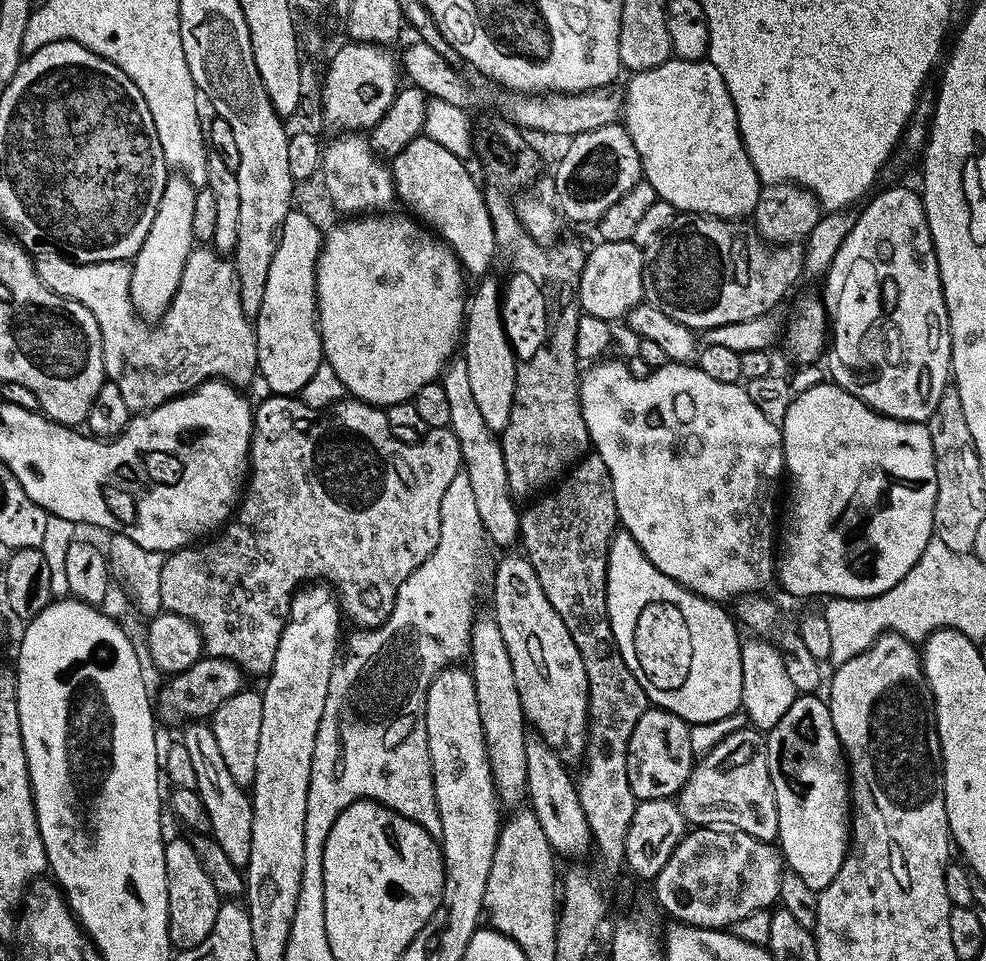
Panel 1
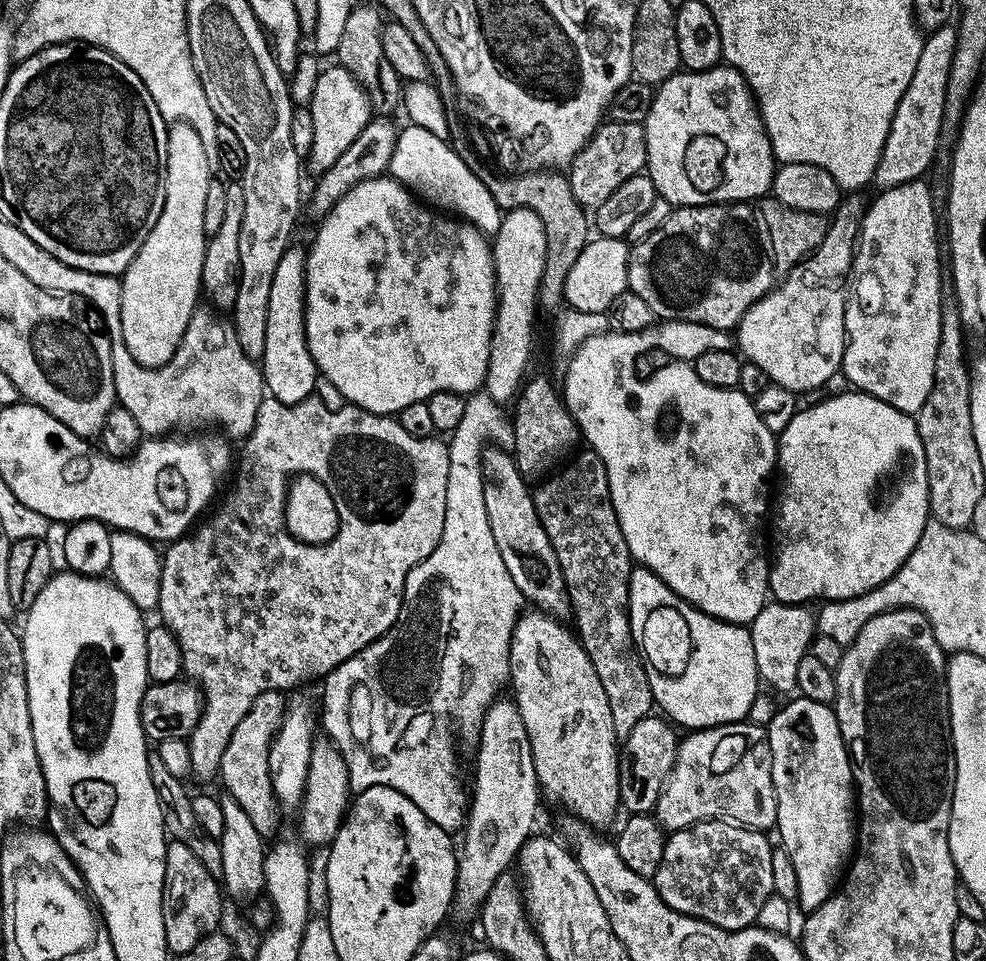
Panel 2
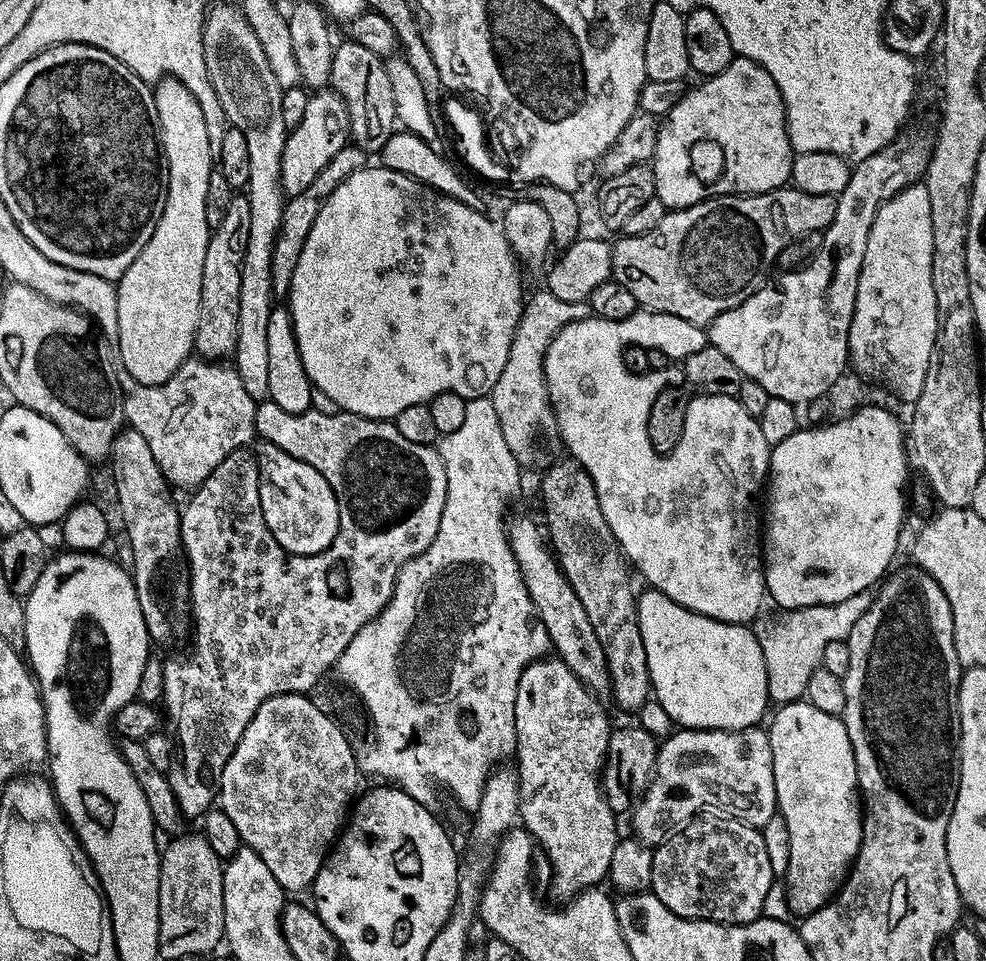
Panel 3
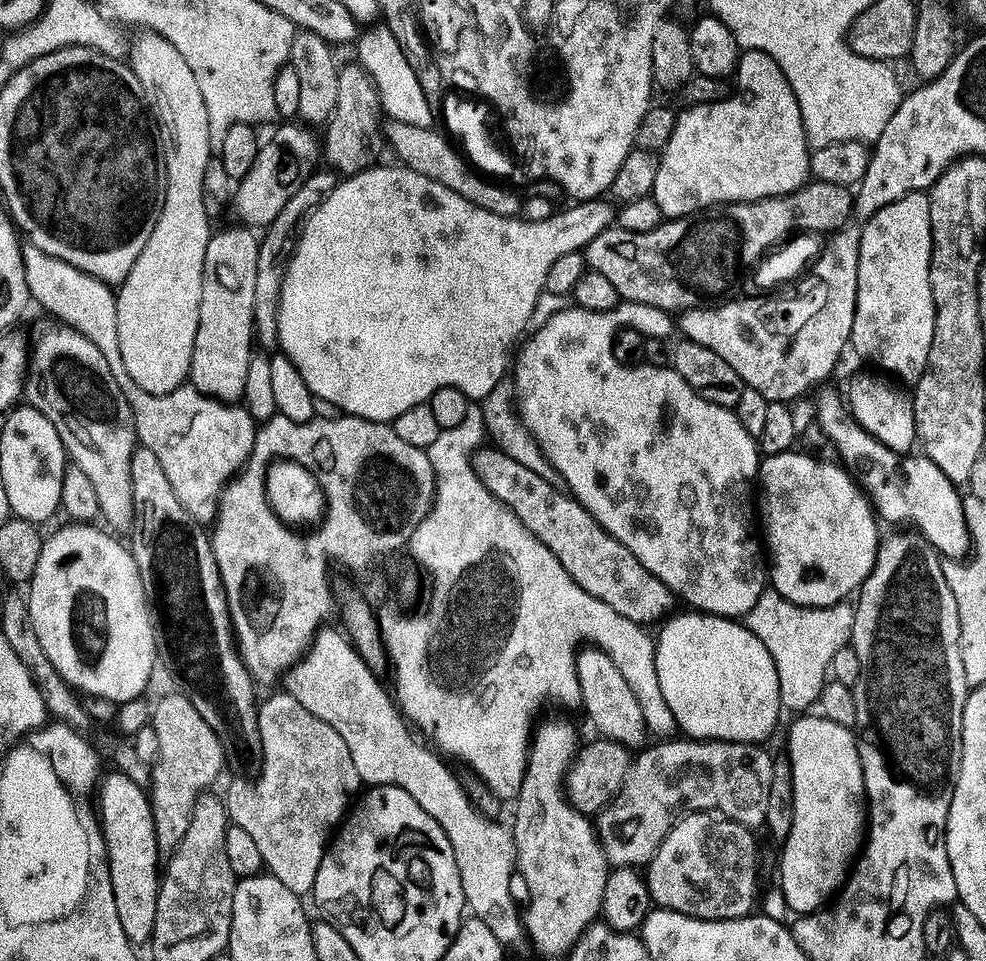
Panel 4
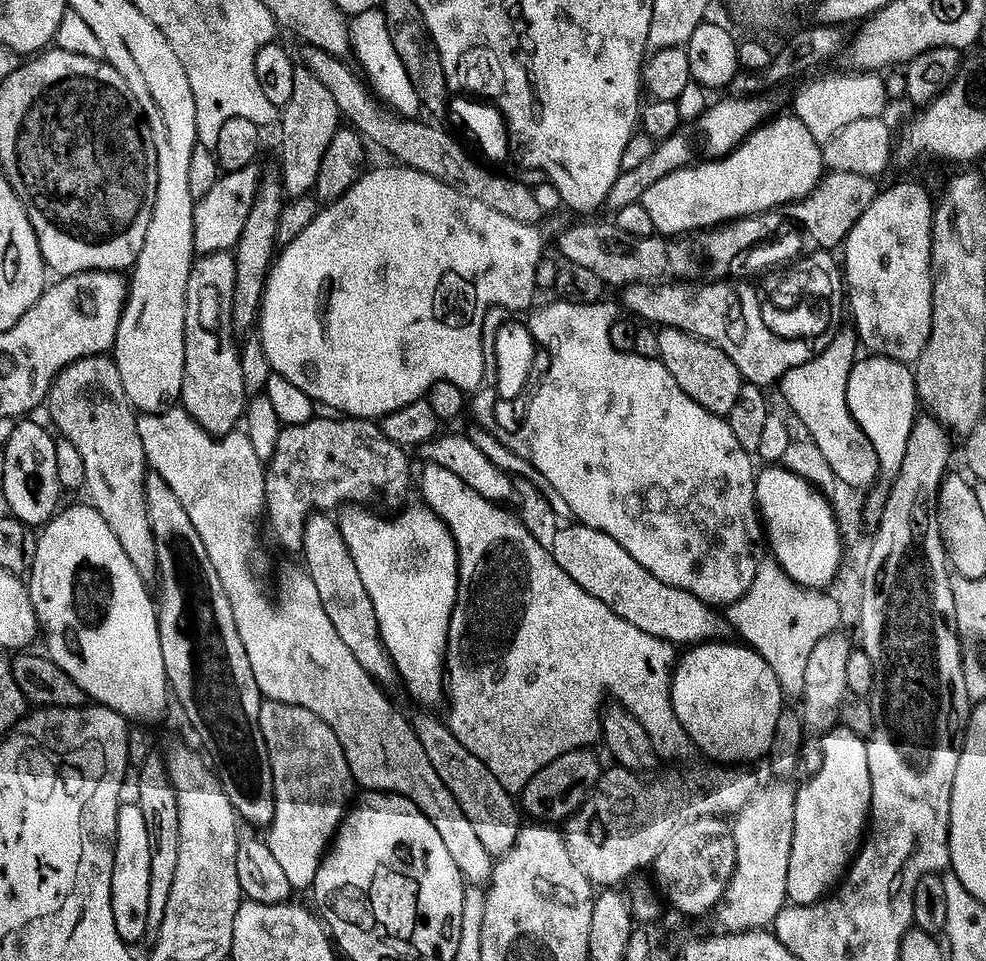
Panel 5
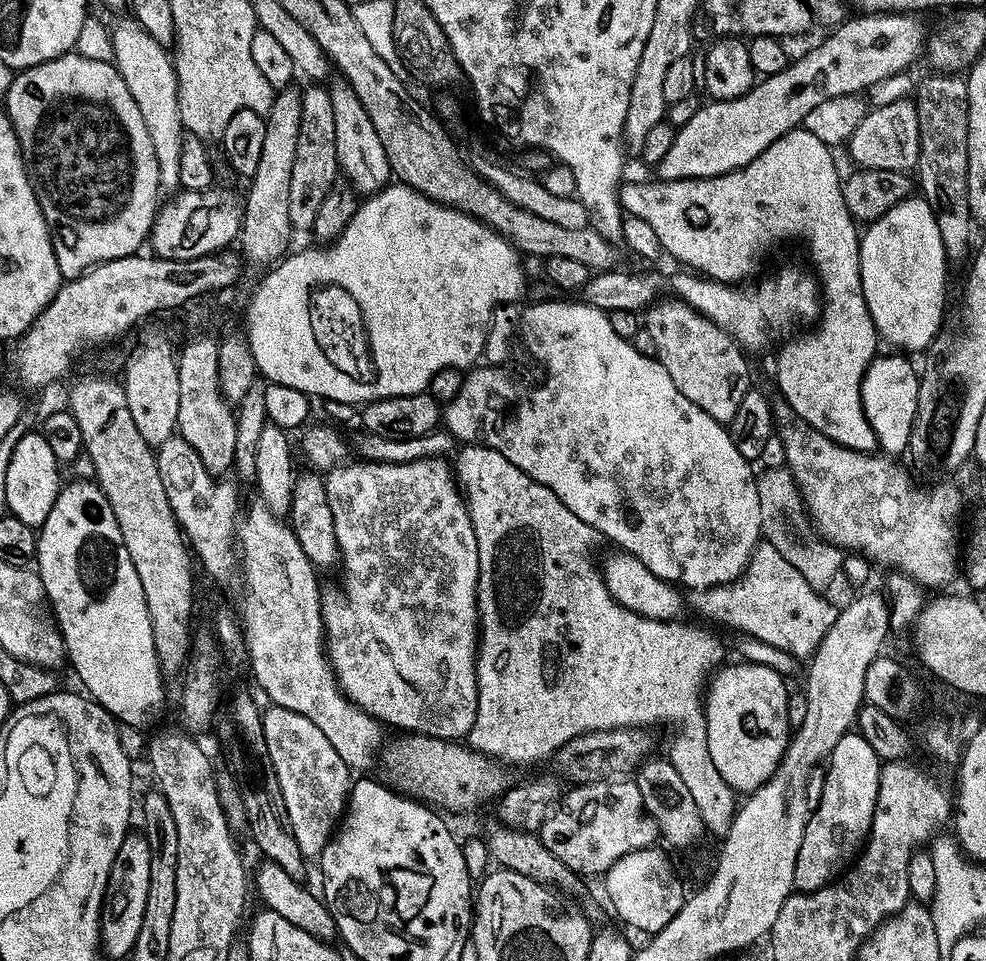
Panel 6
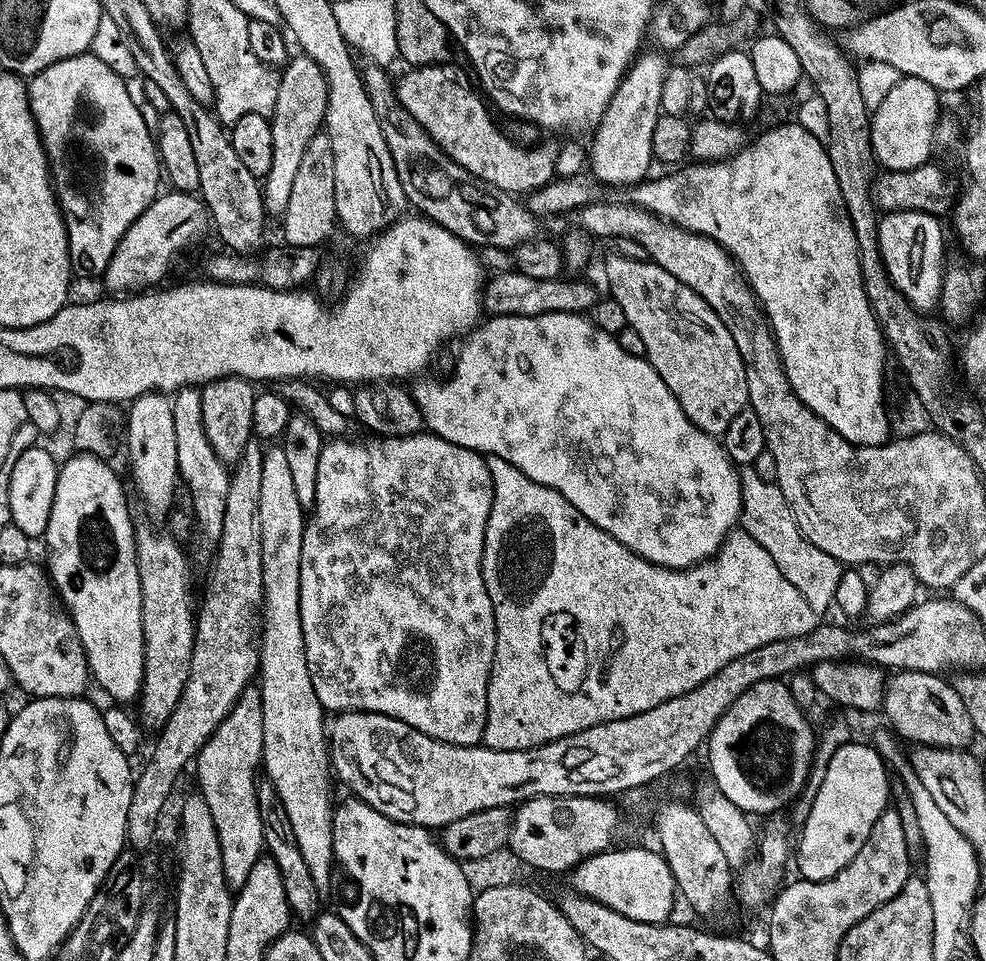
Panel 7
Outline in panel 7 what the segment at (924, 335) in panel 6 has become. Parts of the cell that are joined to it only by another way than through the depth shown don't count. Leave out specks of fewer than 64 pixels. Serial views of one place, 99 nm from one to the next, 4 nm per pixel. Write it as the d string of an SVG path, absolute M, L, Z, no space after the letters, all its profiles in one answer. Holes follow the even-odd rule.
M889 212L880 222L880 250L886 270L899 290L918 312L931 313L940 303L940 287L943 282L944 267L944 232L940 229L941 221L928 212Z

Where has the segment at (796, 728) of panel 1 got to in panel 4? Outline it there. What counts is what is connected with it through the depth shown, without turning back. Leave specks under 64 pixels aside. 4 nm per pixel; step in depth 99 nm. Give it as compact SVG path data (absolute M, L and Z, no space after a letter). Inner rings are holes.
M800 714L788 728L786 759L792 771L794 790L794 826L782 842L780 852L780 880L778 887L786 898L789 913L819 912L843 888L848 873L862 848L866 836L866 797L864 771L856 749L856 736L852 728L838 726L819 714Z

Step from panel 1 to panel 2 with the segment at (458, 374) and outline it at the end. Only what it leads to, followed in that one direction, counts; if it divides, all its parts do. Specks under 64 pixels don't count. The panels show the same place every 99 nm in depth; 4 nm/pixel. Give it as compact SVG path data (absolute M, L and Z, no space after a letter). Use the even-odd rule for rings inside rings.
M500 446L485 447L480 456L480 469L484 479L486 518L490 518L490 534L494 534L498 554L502 554L506 570L510 570L510 578L514 578L514 586L518 586L521 597L534 603L531 605L539 611L557 618L567 617L570 609L562 566L558 566L558 554L554 554L554 546L550 546L550 538L546 538L546 530L542 530L542 522L532 501L533 489L519 472L513 453Z

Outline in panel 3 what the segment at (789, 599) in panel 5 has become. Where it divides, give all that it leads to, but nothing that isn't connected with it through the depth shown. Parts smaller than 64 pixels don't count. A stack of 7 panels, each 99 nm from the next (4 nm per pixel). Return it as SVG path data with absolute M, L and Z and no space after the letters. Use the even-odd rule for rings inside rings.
M871 591L859 592L854 598L846 598L846 602L780 610L775 613L777 616L759 621L760 628L755 629L755 634L766 658L768 698L773 705L795 704L807 693L810 674L821 667L822 650L826 650L830 642L847 640L850 630L854 630L854 622L866 614L873 599Z

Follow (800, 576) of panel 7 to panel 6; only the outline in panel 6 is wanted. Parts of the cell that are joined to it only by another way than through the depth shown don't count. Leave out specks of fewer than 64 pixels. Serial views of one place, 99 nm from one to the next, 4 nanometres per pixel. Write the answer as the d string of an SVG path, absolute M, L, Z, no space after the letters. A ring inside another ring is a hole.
M784 466L763 469L757 475L756 485L758 486L760 529L763 539L772 544L782 554L782 558L790 562L802 574L802 578L808 585L816 591L824 592L832 578L841 571L844 556L839 549L825 541L820 540L817 546L812 546L804 544L794 536L788 522L788 514L796 511L797 508L799 510L802 501L800 488L792 472Z

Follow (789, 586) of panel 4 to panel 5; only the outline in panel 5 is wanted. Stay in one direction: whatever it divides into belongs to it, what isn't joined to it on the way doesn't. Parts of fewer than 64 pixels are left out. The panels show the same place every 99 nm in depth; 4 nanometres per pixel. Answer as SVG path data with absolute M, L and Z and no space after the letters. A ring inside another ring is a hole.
M764 466L756 474L756 507L762 517L766 544L772 547L771 555L780 569L803 588L827 589L842 565L845 545L841 543L832 508L822 492L808 481L783 466Z

